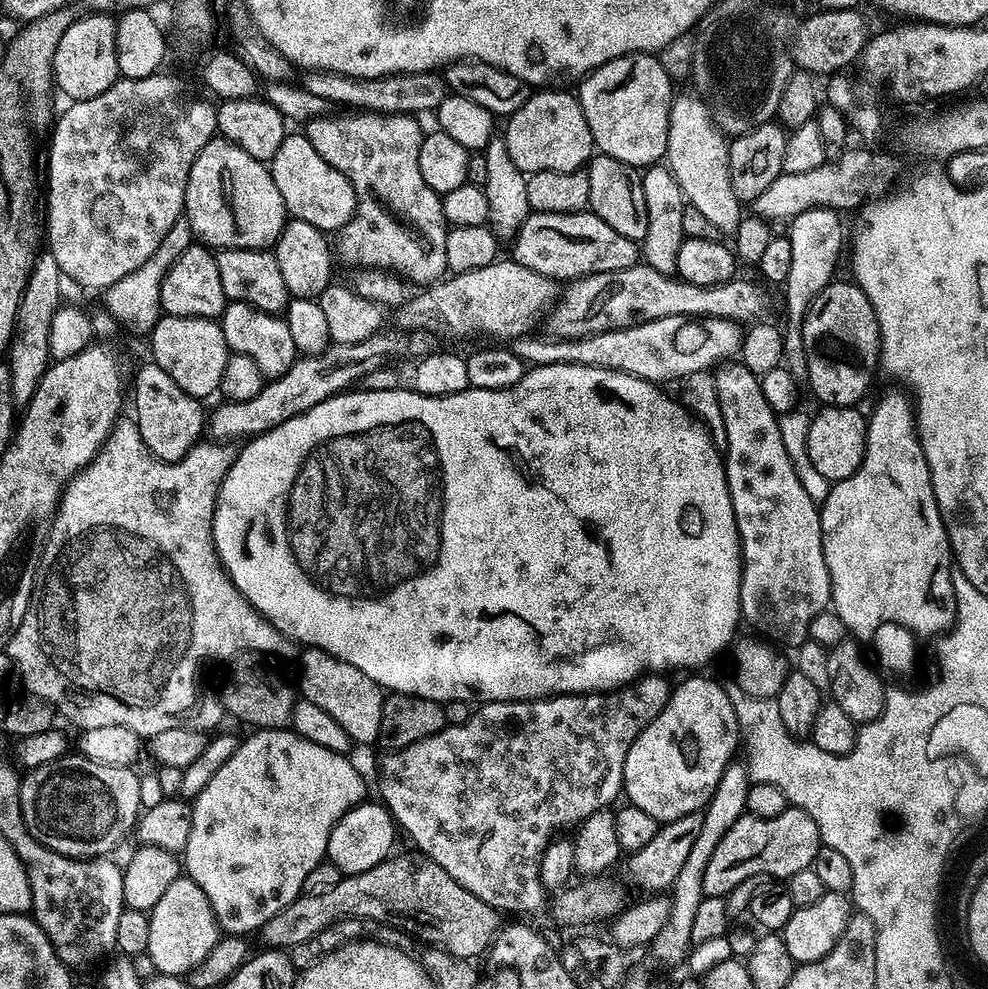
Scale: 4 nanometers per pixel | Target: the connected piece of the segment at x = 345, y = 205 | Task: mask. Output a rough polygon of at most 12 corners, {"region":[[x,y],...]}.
{"region":[[285,135],[270,171],[284,211],[336,234],[356,213],[346,174],[307,135]]}

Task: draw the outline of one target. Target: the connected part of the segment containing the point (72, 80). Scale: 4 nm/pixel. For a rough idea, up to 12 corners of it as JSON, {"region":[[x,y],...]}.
{"region":[[73,19],[54,50],[52,79],[69,101],[120,76],[116,20]]}

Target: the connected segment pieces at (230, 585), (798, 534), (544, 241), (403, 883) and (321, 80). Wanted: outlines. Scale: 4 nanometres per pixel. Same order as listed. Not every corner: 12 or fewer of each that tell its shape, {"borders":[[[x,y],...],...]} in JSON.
{"borders":[[[117,419],[6,651],[80,730],[151,738],[204,660],[295,657],[212,540],[231,443]],[[715,365],[740,615],[805,644],[829,607],[820,509],[760,377]],[[590,210],[532,212],[511,259],[557,282],[626,270],[637,241]],[[393,854],[264,924],[272,950],[335,920],[416,924],[428,946],[485,955],[501,913],[423,854]],[[436,72],[363,80],[303,73],[305,92],[368,114],[435,113],[450,93]]]}

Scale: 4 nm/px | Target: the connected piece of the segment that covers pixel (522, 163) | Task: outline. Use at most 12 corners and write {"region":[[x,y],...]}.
{"region":[[536,90],[502,139],[525,174],[579,172],[594,155],[568,90]]}

